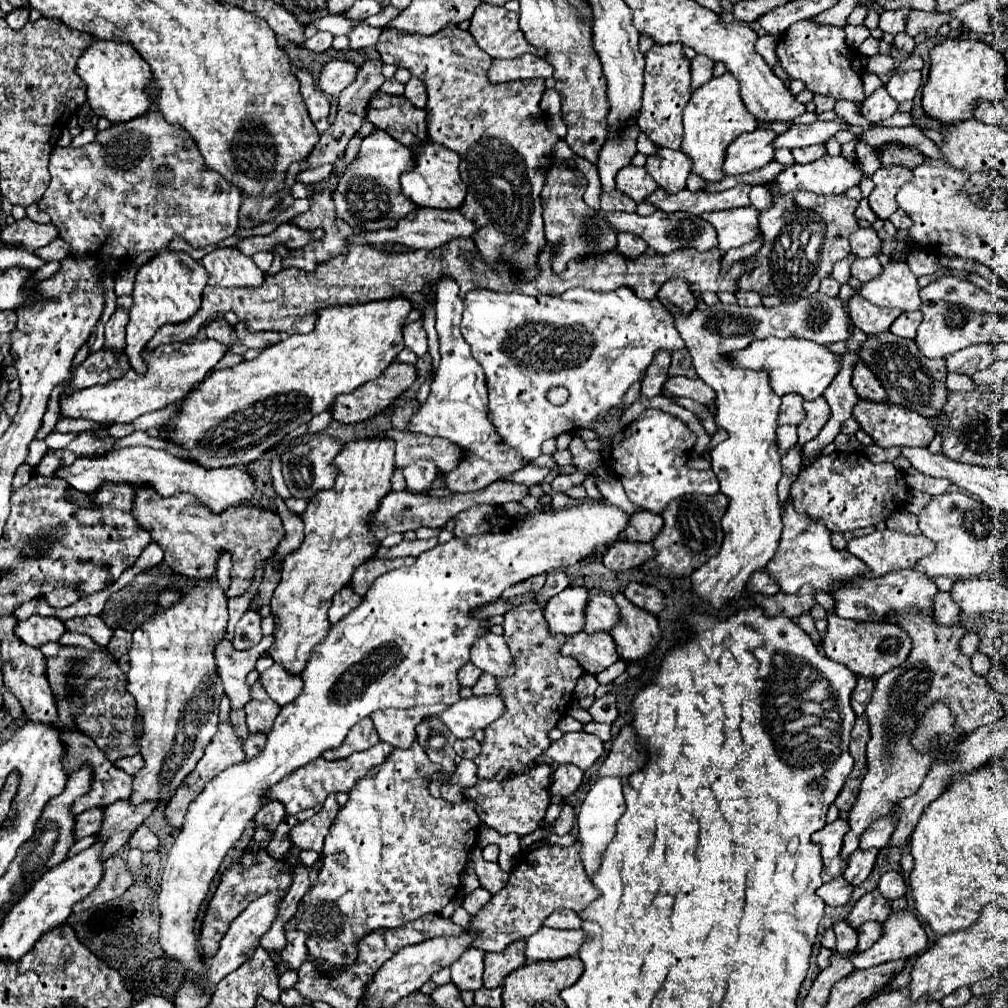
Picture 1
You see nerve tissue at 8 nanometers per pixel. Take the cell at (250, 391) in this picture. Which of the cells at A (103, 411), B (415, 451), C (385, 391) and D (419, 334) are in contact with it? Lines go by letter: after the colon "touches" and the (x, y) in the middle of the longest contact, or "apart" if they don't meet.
A: touches (196, 384)
B: apart
C: touches (363, 383)
D: touches (403, 337)

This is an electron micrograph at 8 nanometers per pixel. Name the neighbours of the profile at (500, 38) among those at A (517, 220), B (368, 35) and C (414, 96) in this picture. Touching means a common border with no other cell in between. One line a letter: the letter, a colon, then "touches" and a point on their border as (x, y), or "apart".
A: touches (479, 46)
B: apart
C: apart

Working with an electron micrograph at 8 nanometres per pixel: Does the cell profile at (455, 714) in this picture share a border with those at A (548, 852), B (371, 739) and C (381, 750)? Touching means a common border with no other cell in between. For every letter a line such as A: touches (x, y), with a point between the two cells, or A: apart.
A: apart
B: apart
C: apart

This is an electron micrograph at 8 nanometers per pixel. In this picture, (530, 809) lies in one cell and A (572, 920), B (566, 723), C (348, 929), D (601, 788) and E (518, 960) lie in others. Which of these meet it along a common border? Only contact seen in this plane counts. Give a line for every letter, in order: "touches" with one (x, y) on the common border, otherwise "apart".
A: apart
B: apart
C: touches (475, 809)
D: apart
E: apart

